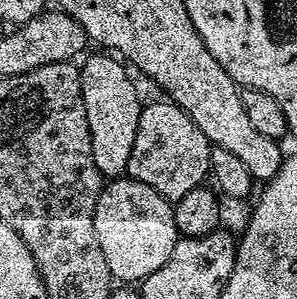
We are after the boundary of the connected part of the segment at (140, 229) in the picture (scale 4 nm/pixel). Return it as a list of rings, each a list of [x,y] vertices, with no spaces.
[[[127,175],[109,180],[101,188],[94,211],[94,235],[98,235],[98,247],[102,247],[102,255],[106,255],[106,267],[110,267],[113,278],[120,283],[139,283],[158,271],[158,267],[170,259],[170,251],[174,251],[174,243],[178,240],[170,202],[158,195],[154,187],[146,187],[146,183],[138,183]]]

